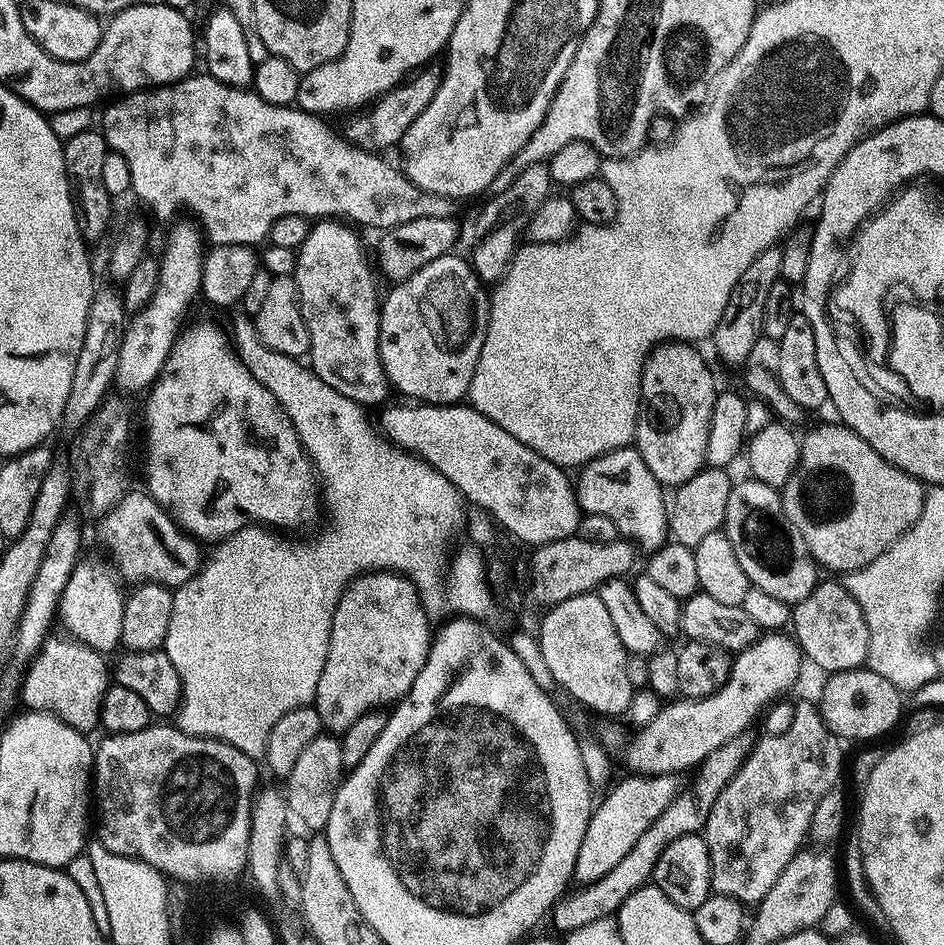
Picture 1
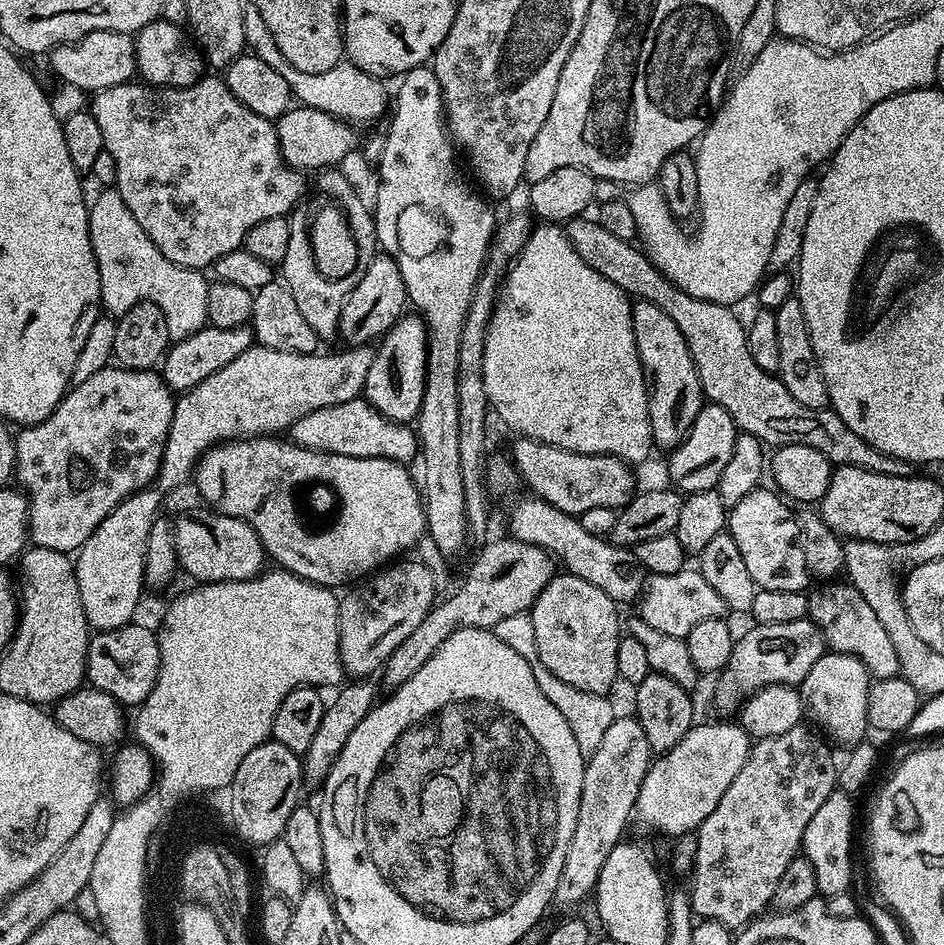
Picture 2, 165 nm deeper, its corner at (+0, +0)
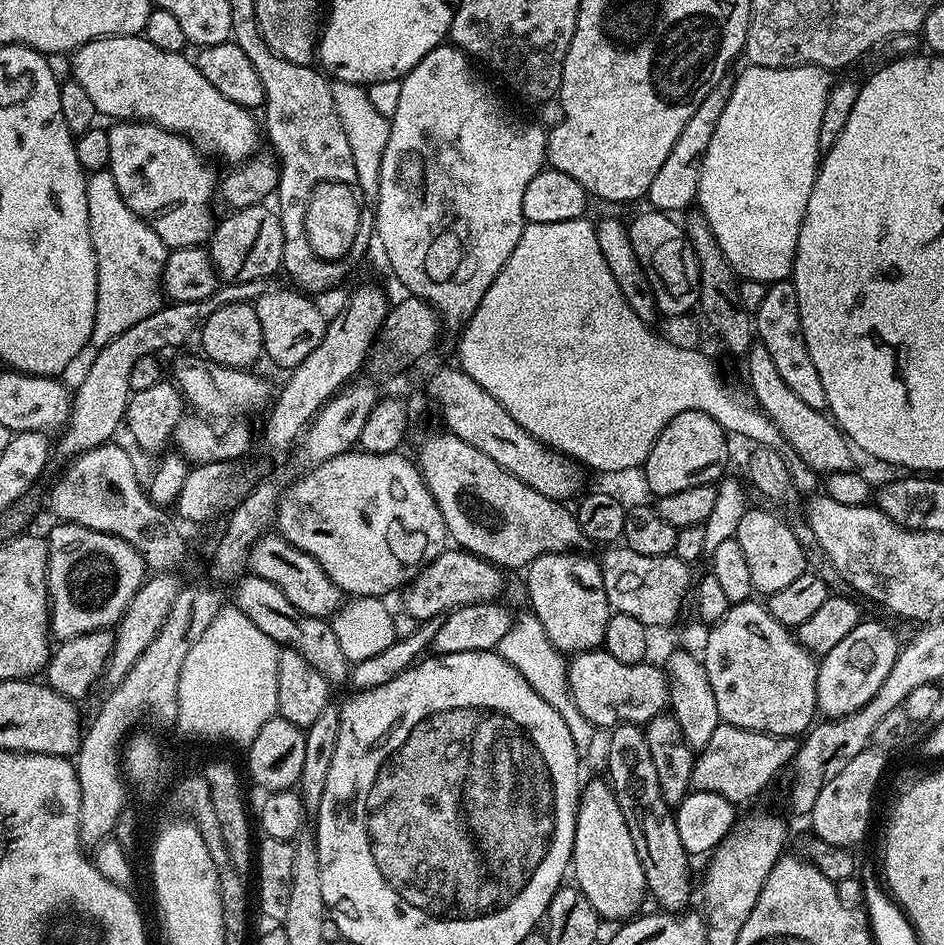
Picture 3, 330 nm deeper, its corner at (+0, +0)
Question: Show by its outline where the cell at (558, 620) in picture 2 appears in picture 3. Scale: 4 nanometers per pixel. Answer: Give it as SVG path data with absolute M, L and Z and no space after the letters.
M579 551L547 552L528 565L528 600L532 603L531 615L542 622L542 630L550 638L550 642L562 653L575 654L578 652L591 652L599 649L604 642L606 622L612 616L613 610L608 605L606 590L604 589L604 573L599 559L591 560L588 556L579 556Z

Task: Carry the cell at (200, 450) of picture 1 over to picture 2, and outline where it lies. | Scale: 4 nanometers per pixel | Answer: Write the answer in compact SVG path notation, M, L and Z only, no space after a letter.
M269 434L267 436L221 442L210 449L209 452L205 452L200 457L199 464L196 465L194 485L196 484L201 498L208 503L205 505L211 511L221 512L230 518L242 518L242 522L249 524L258 534L265 553L271 559L273 556L280 563L277 565L283 571L292 572L295 576L301 576L304 580L309 580L311 584L318 584L322 588L340 590L353 582L363 581L369 574L385 567L389 562L395 561L401 554L407 553L404 552L407 548L413 547L412 549L415 549L425 539L426 525L424 522L422 492L417 481L416 484L412 481L412 476L407 472L408 470L405 465L398 463L396 460L387 460L386 458L346 458L346 454L330 454L329 452L310 450L292 443L291 439L277 438L275 435Z

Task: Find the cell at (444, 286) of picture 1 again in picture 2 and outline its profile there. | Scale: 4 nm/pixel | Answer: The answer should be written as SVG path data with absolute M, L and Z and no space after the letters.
M405 314L397 320L390 331L384 333L378 341L376 357L370 362L370 374L366 374L363 399L374 406L388 420L396 424L408 424L415 421L422 406L422 394L426 390L426 378L428 370L428 329L424 327L423 320L416 314Z

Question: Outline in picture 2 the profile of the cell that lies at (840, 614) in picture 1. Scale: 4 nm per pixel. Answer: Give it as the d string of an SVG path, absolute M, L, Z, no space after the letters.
M828 582L808 596L809 619L813 620L824 636L825 645L833 652L856 656L865 664L875 680L892 679L900 673L898 654L882 622L866 603L856 587L847 582Z

